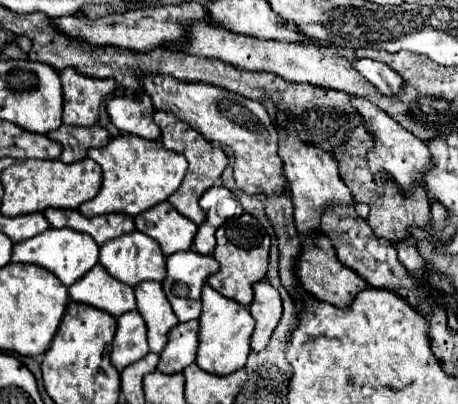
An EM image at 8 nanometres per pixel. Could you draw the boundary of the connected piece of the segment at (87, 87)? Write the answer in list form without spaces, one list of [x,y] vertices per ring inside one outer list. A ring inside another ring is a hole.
[[[76,69],[60,71],[62,89],[64,89],[64,125],[82,125],[90,127],[98,121],[98,105],[100,101],[116,89],[116,81],[112,79],[96,79],[84,77],[76,73]]]

